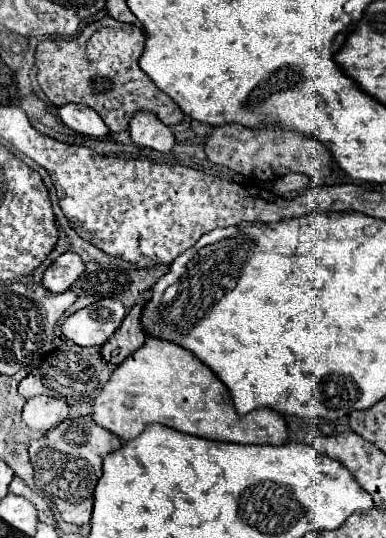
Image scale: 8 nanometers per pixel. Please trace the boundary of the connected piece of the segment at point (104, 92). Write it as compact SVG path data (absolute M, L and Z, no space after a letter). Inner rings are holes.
M103 17L87 25L73 39L39 41L35 49L37 83L55 107L65 103L81 103L95 109L111 133L125 131L131 115L141 109L159 115L159 119L171 127L183 119L183 111L141 71L137 61L143 47L145 35L137 25Z

